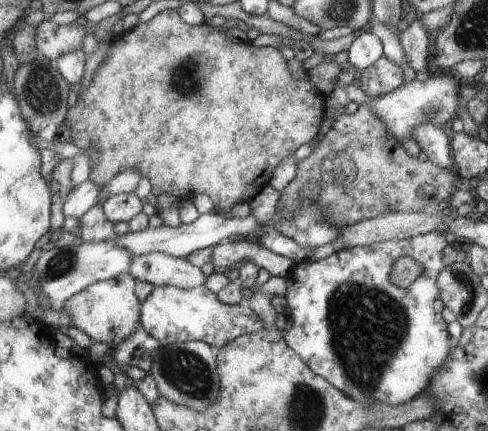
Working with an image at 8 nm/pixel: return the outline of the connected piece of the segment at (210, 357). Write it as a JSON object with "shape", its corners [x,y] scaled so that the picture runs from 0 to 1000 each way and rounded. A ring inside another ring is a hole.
{"shape":[[[377,791],[375,796],[342,798],[326,803],[309,821],[307,852],[301,854],[324,919],[334,919],[338,933],[355,933],[363,942],[383,942],[402,958],[430,940],[445,935],[451,879],[445,858],[447,812],[426,803],[414,791]]]}

